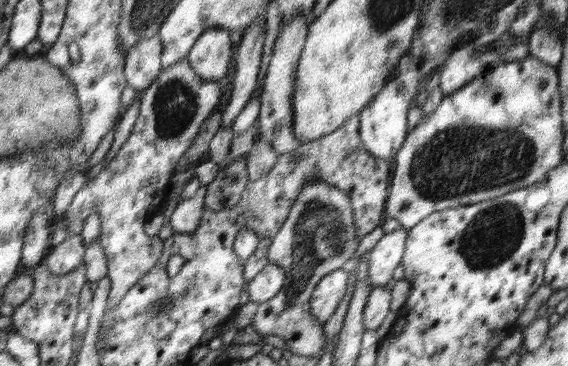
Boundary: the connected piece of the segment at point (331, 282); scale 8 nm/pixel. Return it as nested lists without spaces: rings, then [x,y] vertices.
[[[342,267],[326,274],[313,289],[309,312],[321,326],[332,318],[339,308],[347,288],[348,268]]]

